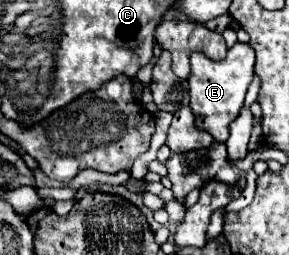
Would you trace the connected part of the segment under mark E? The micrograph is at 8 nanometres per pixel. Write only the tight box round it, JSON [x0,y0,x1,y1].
[189,43,255,141]

